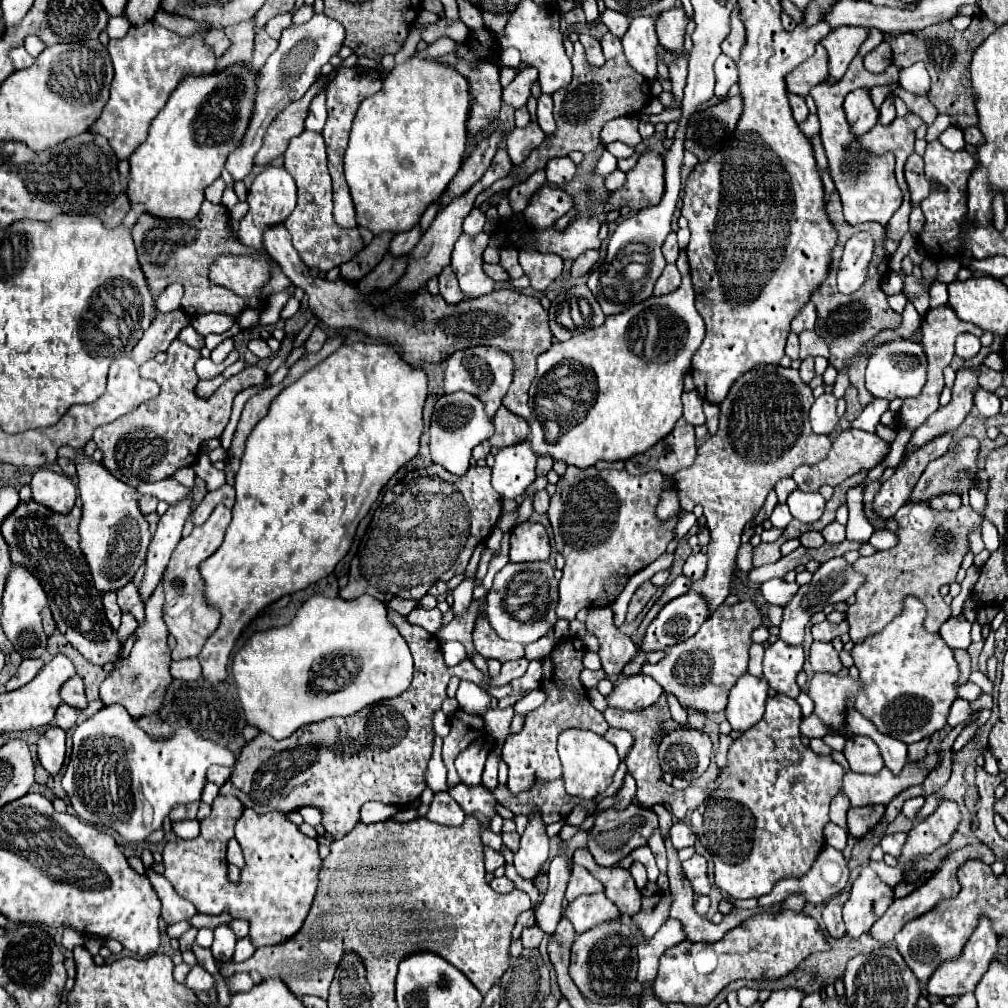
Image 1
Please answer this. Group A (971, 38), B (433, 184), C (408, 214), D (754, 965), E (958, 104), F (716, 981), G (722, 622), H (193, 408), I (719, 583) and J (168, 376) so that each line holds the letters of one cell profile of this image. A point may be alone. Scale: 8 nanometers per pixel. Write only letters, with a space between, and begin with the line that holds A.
A E
B C
D F
G
H J
I

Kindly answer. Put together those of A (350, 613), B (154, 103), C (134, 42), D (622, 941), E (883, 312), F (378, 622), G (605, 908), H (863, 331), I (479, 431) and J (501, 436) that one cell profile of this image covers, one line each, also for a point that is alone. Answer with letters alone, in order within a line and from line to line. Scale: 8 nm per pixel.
A F
B C
D
E H
G
I
J

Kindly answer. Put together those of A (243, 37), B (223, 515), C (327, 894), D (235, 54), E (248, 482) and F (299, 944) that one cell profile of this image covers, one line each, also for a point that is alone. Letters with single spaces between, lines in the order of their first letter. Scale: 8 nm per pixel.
A D
B
C F
E

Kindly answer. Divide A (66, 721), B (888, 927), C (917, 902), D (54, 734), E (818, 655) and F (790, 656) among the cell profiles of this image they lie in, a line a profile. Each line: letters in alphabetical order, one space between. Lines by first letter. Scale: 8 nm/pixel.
A
B C
D
E
F

